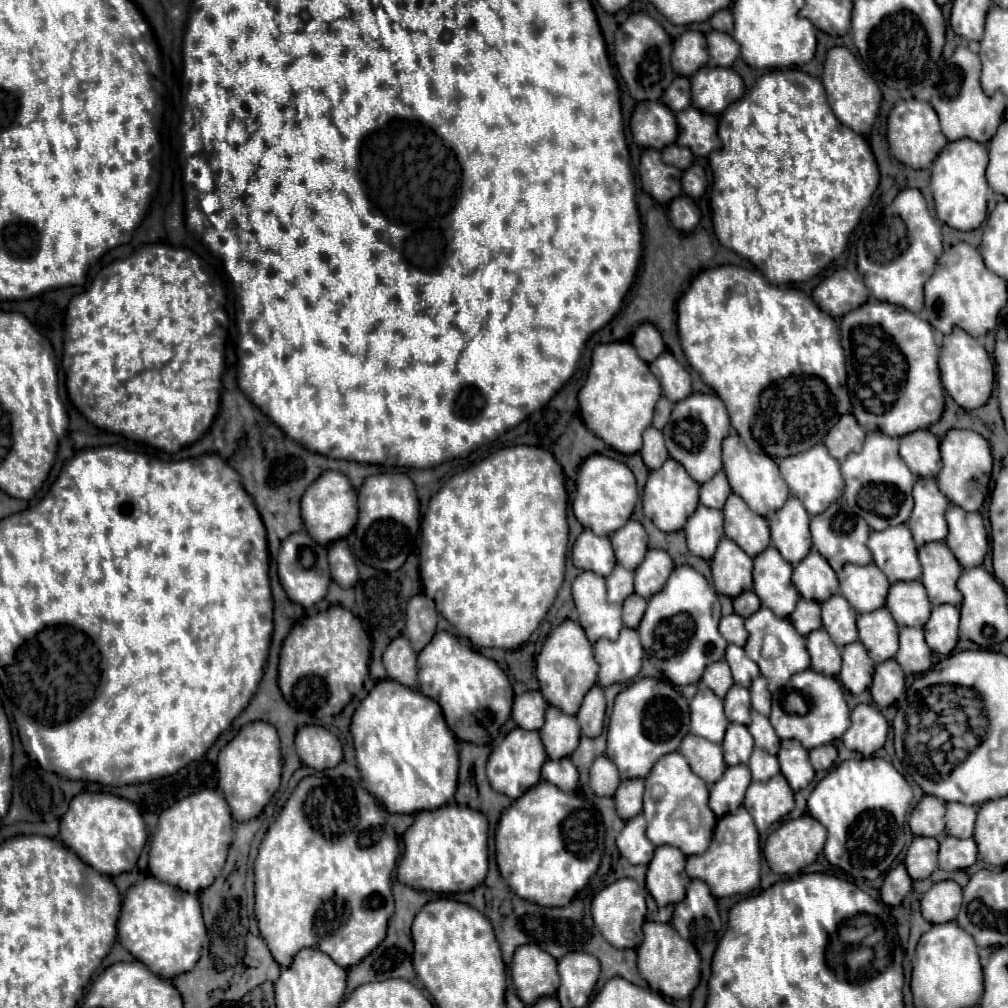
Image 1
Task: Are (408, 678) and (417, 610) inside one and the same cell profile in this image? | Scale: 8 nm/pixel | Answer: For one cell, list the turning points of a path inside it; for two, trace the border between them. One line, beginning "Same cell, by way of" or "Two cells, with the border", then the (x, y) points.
Two cells, with the border (404, 635), (409, 639), (409, 642), (412, 644), (413, 650), (417, 654)

